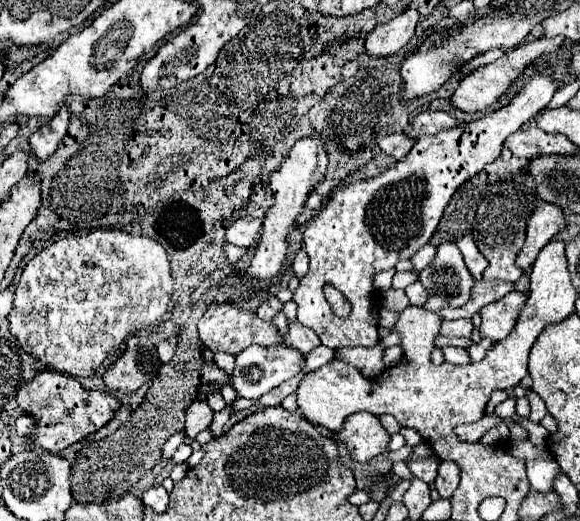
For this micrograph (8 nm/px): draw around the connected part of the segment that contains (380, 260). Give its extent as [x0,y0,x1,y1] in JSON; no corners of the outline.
[293,75,557,349]

